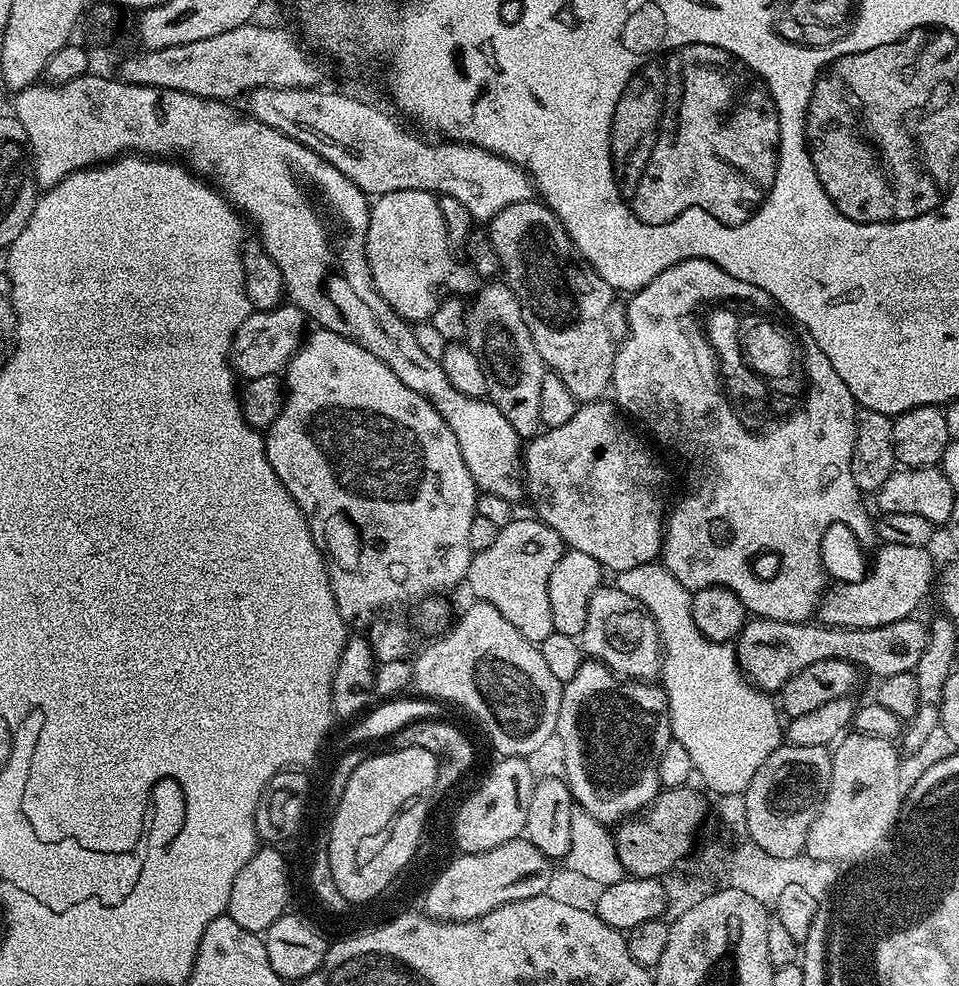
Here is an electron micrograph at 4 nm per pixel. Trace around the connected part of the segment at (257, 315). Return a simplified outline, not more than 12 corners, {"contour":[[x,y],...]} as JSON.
{"contour":[[291,302],[251,312],[232,339],[245,381],[283,373],[306,339]]}

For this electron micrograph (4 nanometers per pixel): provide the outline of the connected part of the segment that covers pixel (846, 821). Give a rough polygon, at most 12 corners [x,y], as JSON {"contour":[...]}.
{"contour":[[852,730],[804,852],[868,855],[902,816],[902,756]]}

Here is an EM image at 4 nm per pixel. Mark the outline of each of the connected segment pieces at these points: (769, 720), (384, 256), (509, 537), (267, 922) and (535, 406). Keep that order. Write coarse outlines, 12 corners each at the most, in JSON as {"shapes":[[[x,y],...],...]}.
{"shapes":[[[663,563],[615,573],[654,618],[672,735],[717,797],[782,743],[777,701],[694,626]],[[394,190],[370,204],[366,254],[402,319],[431,321],[454,250],[440,201]],[[517,518],[475,553],[466,585],[522,638],[554,632],[564,539]],[[257,847],[230,886],[227,915],[257,934],[289,911],[288,864]],[[507,283],[467,305],[487,399],[539,436],[544,360]]]}

